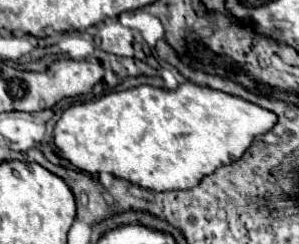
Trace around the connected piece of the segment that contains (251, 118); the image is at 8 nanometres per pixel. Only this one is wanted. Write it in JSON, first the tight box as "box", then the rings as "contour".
{"box":[53,84,277,190],"contour":[[[181,84],[175,92],[139,86],[125,92],[111,92],[99,100],[75,104],[63,112],[53,130],[53,150],[59,158],[69,160],[81,172],[99,176],[107,172],[115,178],[127,180],[147,190],[187,190],[197,186],[203,176],[213,174],[217,168],[233,164],[243,156],[255,136],[265,134],[277,116],[241,98],[233,98],[223,92],[199,88],[195,84]]]}

